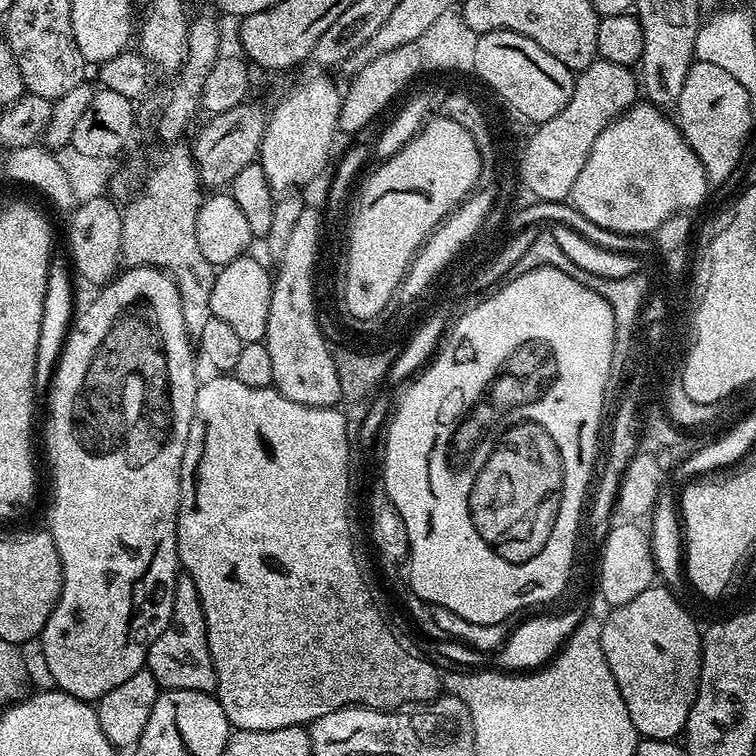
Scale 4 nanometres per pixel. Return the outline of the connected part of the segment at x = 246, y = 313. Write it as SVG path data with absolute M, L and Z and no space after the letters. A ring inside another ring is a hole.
M252 254L238 257L234 262L223 265L214 278L214 290L210 290L210 310L222 318L238 333L245 344L259 344L266 334L266 318L270 318L273 273L264 264L259 264Z

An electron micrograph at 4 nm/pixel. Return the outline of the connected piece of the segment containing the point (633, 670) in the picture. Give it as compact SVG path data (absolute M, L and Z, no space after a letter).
M653 586L642 590L638 598L630 598L630 602L615 605L609 611L612 613L602 620L602 650L606 654L610 674L614 674L614 682L618 682L626 710L630 710L630 722L634 722L637 733L646 740L675 741L683 733L694 698L700 690L702 632L699 627L696 629L691 614L676 598L675 591Z

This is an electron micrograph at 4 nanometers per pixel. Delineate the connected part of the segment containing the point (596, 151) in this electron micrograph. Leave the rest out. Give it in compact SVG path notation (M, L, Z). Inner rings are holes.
M637 102L598 134L586 158L586 166L582 166L574 182L570 203L600 227L640 238L643 232L654 233L671 216L691 213L691 208L698 207L707 198L708 191L706 170L702 170L698 154L690 150L677 121L650 103Z

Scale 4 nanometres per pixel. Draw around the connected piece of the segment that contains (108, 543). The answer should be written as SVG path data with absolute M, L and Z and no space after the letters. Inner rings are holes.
M132 266L127 270L121 271L111 282L103 285L99 289L100 292L84 309L79 309L78 315L75 317L74 323L64 341L56 363L55 373L50 383L50 393L52 397L48 400L48 456L52 459L52 525L50 531L54 538L54 546L58 546L58 558L62 562L62 574L64 581L62 582L62 590L60 591L60 601L54 606L54 610L50 614L50 618L46 622L43 632L40 633L38 639L42 642L42 650L46 650L46 663L50 665L50 674L54 674L54 682L56 688L61 692L68 692L74 698L95 702L101 696L105 696L110 690L114 690L114 686L119 686L121 682L126 682L126 678L138 674L148 663L148 651L152 643L158 638L158 634L162 634L162 630L166 630L166 626L172 617L174 610L174 586L176 585L176 577L178 575L178 557L176 555L176 519L178 518L178 506L180 505L180 475L182 474L182 454L186 454L186 438L190 438L190 426L192 420L196 417L196 389L198 387L198 379L196 380L196 364L197 357L194 355L194 340L190 335L188 327L184 325L182 318L182 302L180 295L176 289L176 283L167 272L163 272L160 268L145 268L143 266Z

